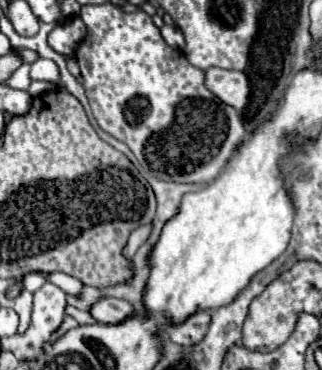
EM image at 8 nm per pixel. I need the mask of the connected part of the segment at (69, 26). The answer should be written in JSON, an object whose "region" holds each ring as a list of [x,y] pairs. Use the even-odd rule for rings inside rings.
{"region":[[[72,18],[72,20],[66,20],[66,22],[60,22],[48,36],[48,44],[64,54],[64,56],[70,56],[74,54],[74,48],[78,48],[78,44],[82,42],[82,36],[86,36],[86,28],[82,24],[82,18]]]}

